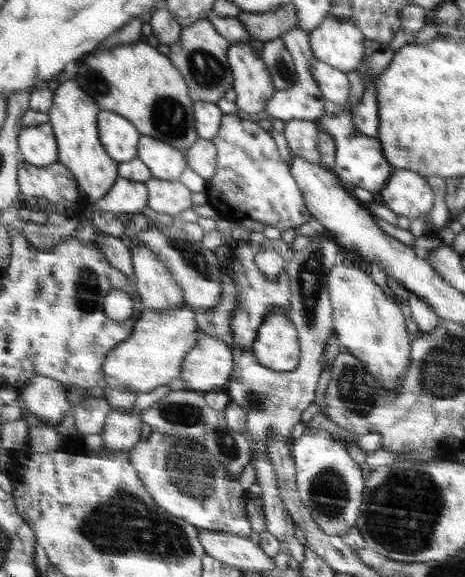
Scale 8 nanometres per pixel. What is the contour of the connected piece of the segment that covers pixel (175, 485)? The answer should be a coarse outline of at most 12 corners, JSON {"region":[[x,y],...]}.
{"region":[[153,430],[130,451],[156,504],[253,533],[246,494],[203,444]]}

